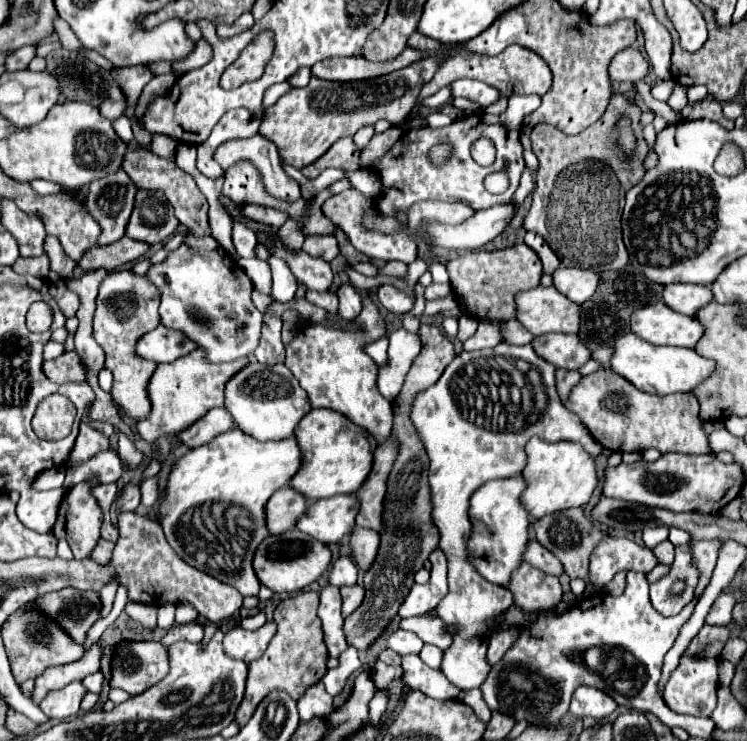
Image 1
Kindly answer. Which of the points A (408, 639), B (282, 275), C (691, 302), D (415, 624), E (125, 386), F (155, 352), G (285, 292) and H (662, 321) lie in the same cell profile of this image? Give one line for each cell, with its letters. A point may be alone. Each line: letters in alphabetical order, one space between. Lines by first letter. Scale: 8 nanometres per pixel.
A
B G
C
D
E
F
H

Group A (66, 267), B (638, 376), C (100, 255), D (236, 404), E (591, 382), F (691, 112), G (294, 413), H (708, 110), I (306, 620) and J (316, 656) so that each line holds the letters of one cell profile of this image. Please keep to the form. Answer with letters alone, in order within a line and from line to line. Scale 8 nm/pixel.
A
B
C
D G
E
F H
I J

